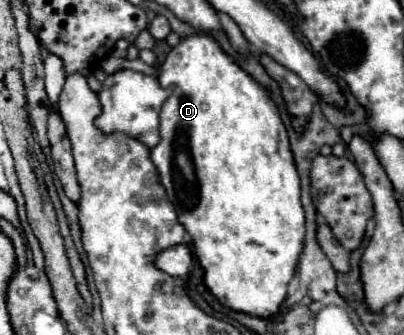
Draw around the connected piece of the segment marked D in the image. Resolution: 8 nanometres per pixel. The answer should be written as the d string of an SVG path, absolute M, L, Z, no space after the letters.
M194 34L190 38L184 38L176 48L172 48L170 54L166 56L164 64L160 66L158 80L160 80L162 88L172 88L172 92L160 110L160 144L150 150L150 158L152 158L154 166L158 168L160 184L164 186L168 200L176 208L178 222L184 226L186 234L192 240L194 256L204 270L204 286L212 292L212 296L220 304L228 304L236 312L252 314L256 318L270 318L272 314L276 314L276 310L280 310L280 306L288 294L288 284L294 278L300 254L304 250L304 236L306 236L304 210L300 204L300 178L298 178L294 158L290 152L288 134L280 120L276 104L270 100L268 92L260 84L256 84L254 78L250 78L244 70L240 70L238 64L234 62L234 58L226 56L220 50L220 46L214 42L214 38L208 34Z

